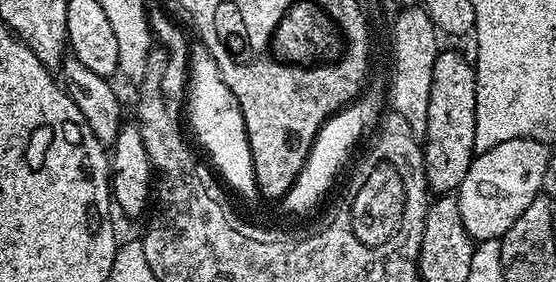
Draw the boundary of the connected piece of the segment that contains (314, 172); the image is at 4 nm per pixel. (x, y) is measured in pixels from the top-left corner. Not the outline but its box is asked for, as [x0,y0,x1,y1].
[278,63,388,215]

